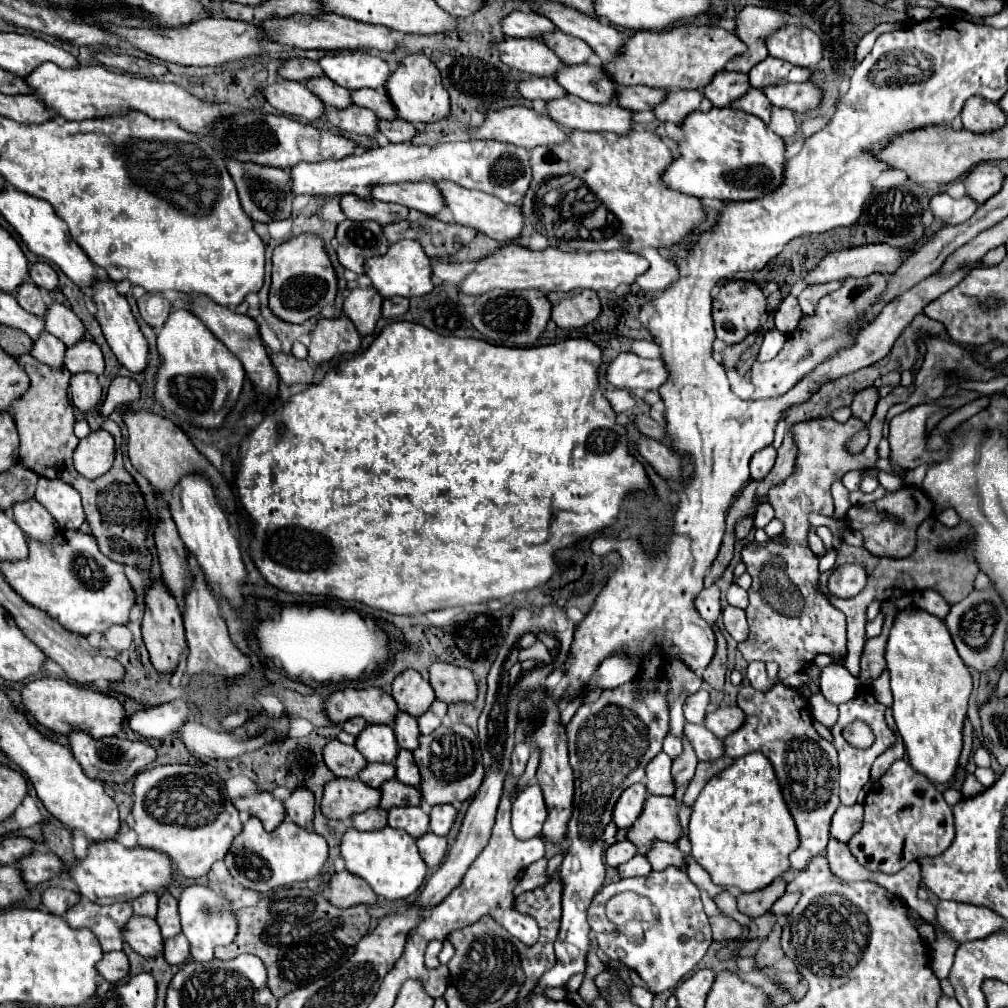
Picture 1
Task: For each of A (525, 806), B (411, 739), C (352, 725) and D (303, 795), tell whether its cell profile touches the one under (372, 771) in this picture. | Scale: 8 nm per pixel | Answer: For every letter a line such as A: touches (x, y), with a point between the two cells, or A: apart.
A: apart
B: apart
C: apart
D: apart

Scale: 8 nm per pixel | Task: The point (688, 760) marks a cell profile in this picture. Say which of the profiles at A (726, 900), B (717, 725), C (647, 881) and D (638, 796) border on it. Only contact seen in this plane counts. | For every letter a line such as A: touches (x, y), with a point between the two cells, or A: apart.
A: apart
B: apart
C: apart
D: apart

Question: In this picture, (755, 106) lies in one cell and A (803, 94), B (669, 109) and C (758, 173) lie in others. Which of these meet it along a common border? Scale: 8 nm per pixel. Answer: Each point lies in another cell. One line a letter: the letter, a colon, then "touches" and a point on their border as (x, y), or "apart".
A: touches (766, 97)
B: apart
C: touches (749, 114)

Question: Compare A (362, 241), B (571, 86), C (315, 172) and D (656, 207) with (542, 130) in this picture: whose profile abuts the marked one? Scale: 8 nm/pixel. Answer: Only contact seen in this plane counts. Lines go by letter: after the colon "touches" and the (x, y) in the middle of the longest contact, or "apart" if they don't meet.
A: apart
B: apart
C: touches (501, 141)
D: touches (553, 143)

